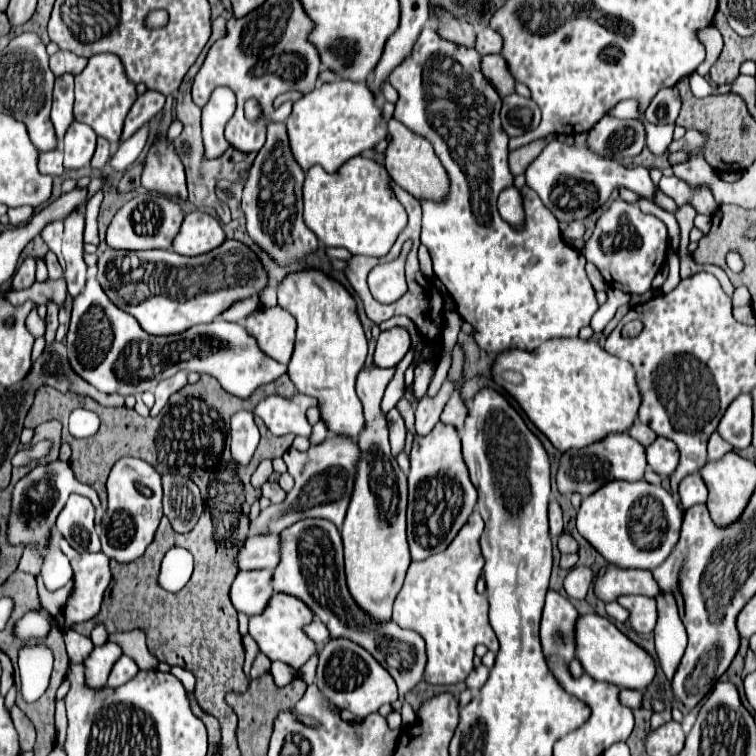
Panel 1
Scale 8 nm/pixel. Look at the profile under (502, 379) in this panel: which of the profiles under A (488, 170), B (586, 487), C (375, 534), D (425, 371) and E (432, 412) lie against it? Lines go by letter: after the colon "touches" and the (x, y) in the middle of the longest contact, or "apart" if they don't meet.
A: touches (537, 347)
B: touches (593, 441)
C: apart
D: apart
E: apart

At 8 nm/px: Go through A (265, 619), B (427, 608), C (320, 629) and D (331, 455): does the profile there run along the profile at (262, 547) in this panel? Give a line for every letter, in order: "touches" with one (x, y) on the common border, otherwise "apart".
A: apart
B: apart
C: apart
D: touches (263, 534)

